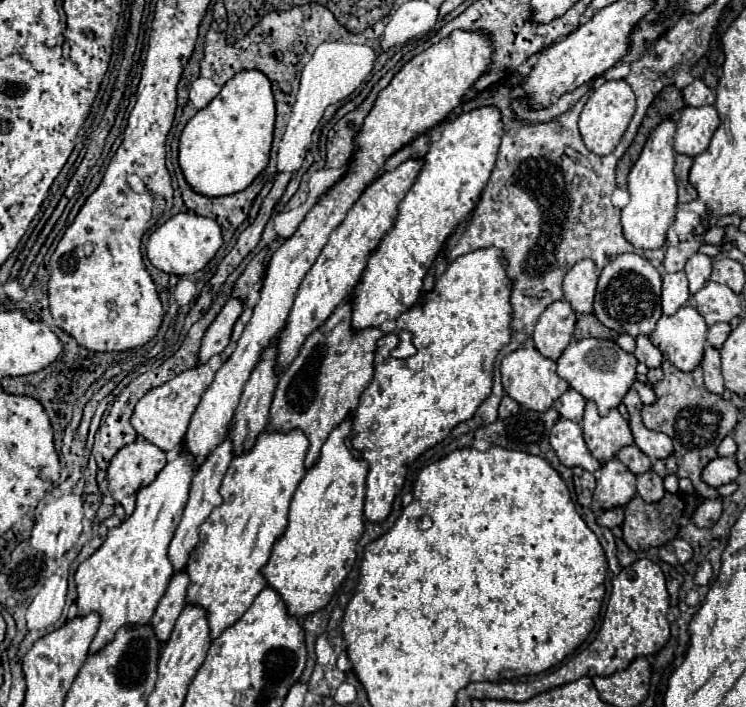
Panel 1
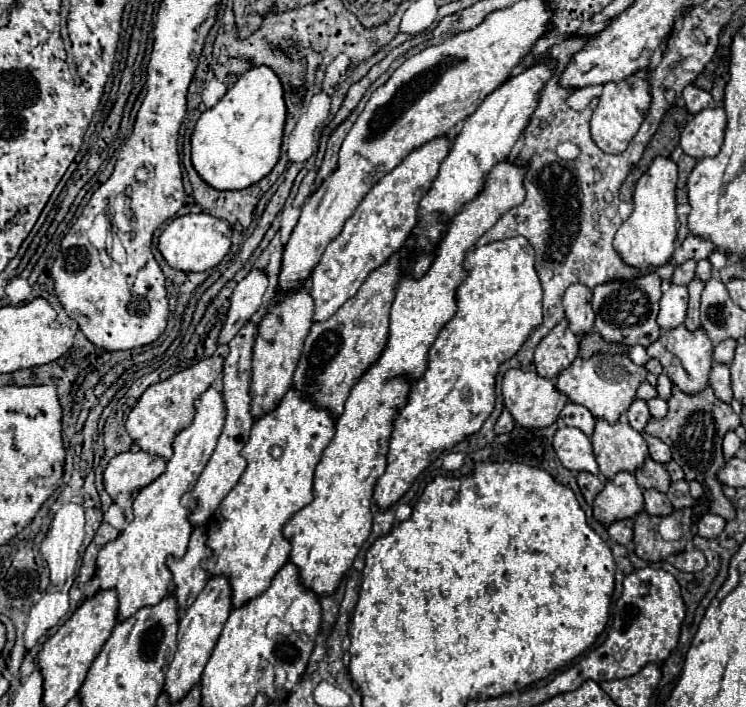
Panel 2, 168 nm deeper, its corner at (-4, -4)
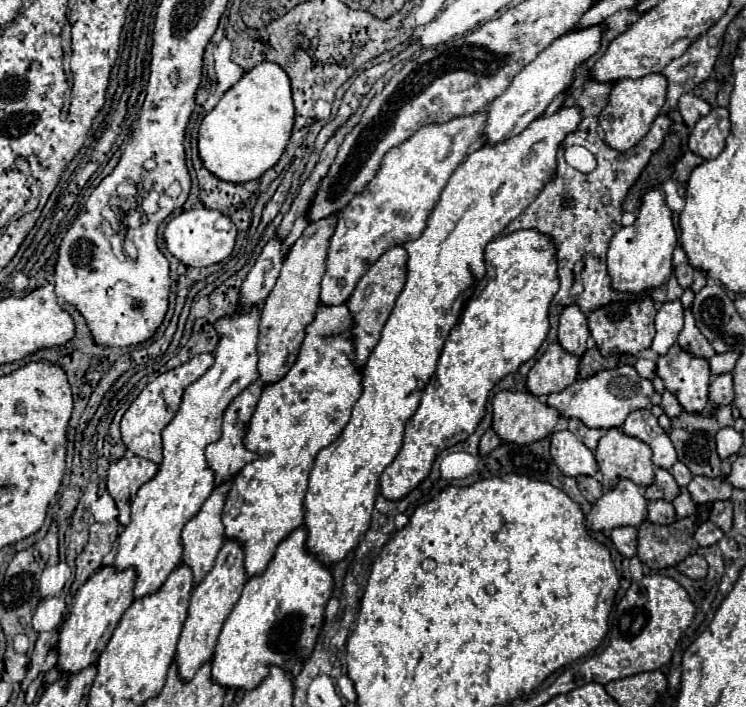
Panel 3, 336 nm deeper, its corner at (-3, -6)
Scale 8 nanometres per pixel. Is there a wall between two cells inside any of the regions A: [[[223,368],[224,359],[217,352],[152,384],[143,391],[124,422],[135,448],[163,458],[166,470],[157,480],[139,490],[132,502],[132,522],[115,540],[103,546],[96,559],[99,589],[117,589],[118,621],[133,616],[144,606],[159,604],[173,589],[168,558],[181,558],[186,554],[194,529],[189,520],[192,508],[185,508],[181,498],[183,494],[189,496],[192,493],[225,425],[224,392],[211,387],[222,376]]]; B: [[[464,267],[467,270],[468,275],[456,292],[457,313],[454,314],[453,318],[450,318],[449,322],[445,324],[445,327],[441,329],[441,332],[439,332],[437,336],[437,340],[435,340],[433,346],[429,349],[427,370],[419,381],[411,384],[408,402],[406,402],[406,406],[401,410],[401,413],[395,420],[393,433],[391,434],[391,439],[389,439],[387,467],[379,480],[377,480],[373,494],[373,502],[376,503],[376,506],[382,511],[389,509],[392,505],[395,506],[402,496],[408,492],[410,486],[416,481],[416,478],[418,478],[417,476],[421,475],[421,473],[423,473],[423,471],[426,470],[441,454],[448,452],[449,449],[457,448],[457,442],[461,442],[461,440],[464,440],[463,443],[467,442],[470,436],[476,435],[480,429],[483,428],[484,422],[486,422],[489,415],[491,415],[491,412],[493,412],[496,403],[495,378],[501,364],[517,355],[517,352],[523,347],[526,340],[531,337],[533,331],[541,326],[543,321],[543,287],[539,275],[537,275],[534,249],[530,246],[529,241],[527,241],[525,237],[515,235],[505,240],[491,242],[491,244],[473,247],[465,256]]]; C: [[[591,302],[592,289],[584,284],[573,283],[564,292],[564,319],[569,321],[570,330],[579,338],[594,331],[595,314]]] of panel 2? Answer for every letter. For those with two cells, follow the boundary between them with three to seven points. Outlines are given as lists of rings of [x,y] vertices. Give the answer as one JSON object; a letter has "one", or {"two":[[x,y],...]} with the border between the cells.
{"A":{"two":[[210,387],[194,401],[192,420],[172,440],[172,454],[166,461]]},"B":"one","C":"one"}

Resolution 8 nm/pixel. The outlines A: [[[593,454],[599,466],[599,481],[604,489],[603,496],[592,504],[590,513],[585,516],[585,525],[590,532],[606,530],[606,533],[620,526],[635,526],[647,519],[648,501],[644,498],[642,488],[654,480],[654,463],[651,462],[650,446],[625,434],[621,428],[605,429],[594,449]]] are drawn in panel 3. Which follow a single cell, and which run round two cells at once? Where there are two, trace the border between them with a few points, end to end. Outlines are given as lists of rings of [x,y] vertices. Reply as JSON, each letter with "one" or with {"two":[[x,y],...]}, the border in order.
{"A":{"two":[[642,487],[631,479],[623,477],[616,485],[604,491]]}}

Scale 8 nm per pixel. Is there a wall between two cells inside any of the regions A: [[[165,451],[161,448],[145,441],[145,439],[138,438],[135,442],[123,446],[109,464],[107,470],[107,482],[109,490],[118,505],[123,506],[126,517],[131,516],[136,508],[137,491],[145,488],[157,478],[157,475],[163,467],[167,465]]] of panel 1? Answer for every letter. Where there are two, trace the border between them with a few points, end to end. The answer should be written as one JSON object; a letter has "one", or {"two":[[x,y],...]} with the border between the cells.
{"A":"one"}

